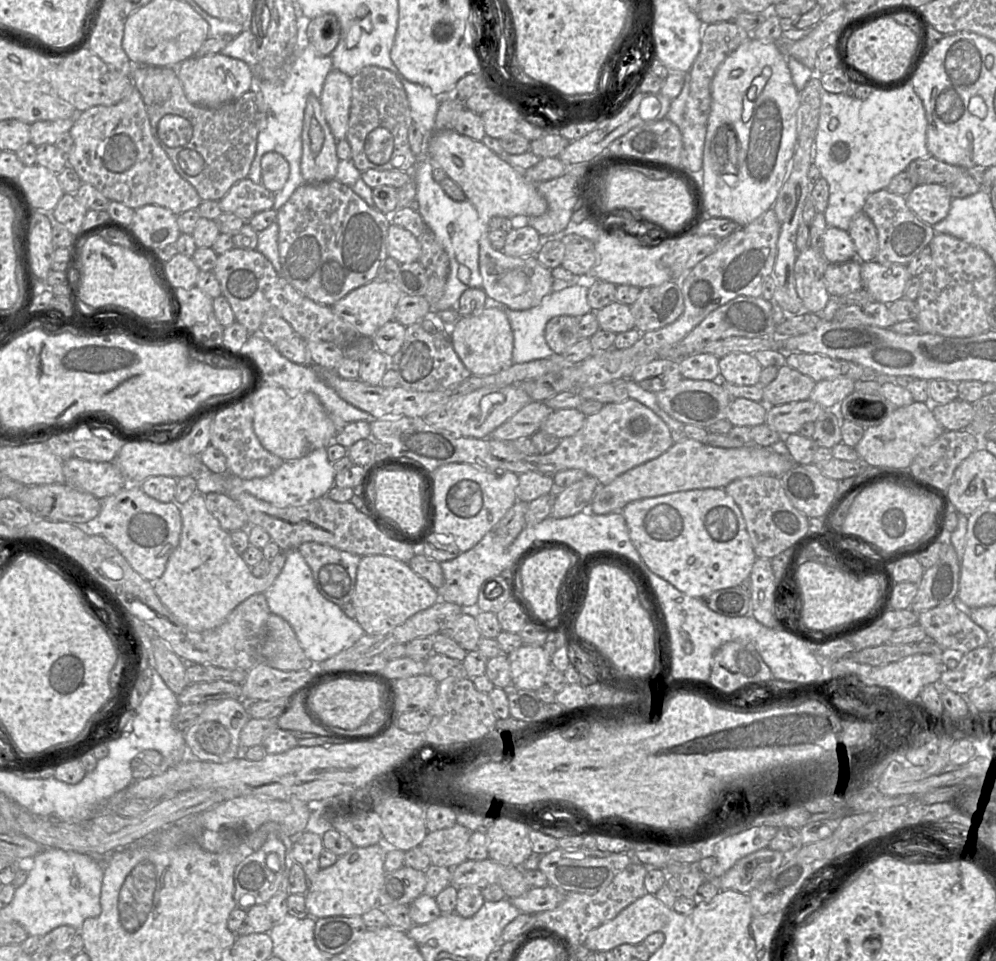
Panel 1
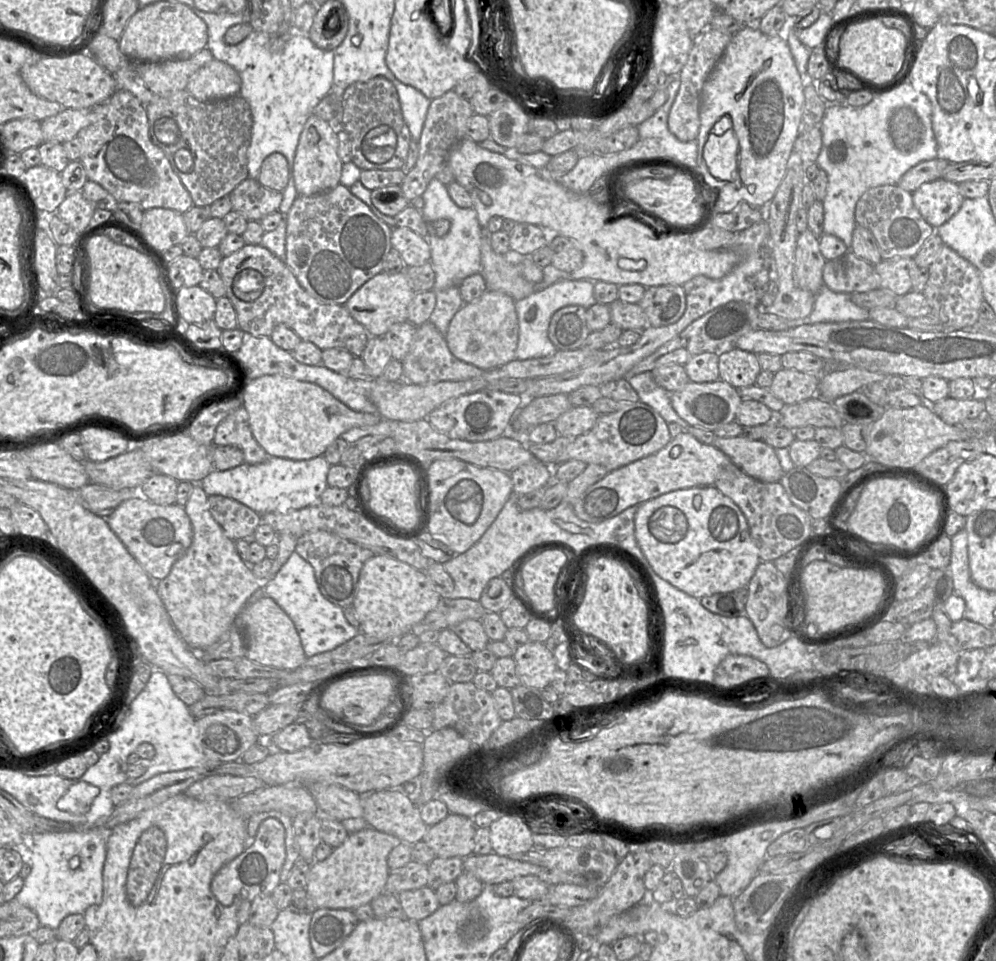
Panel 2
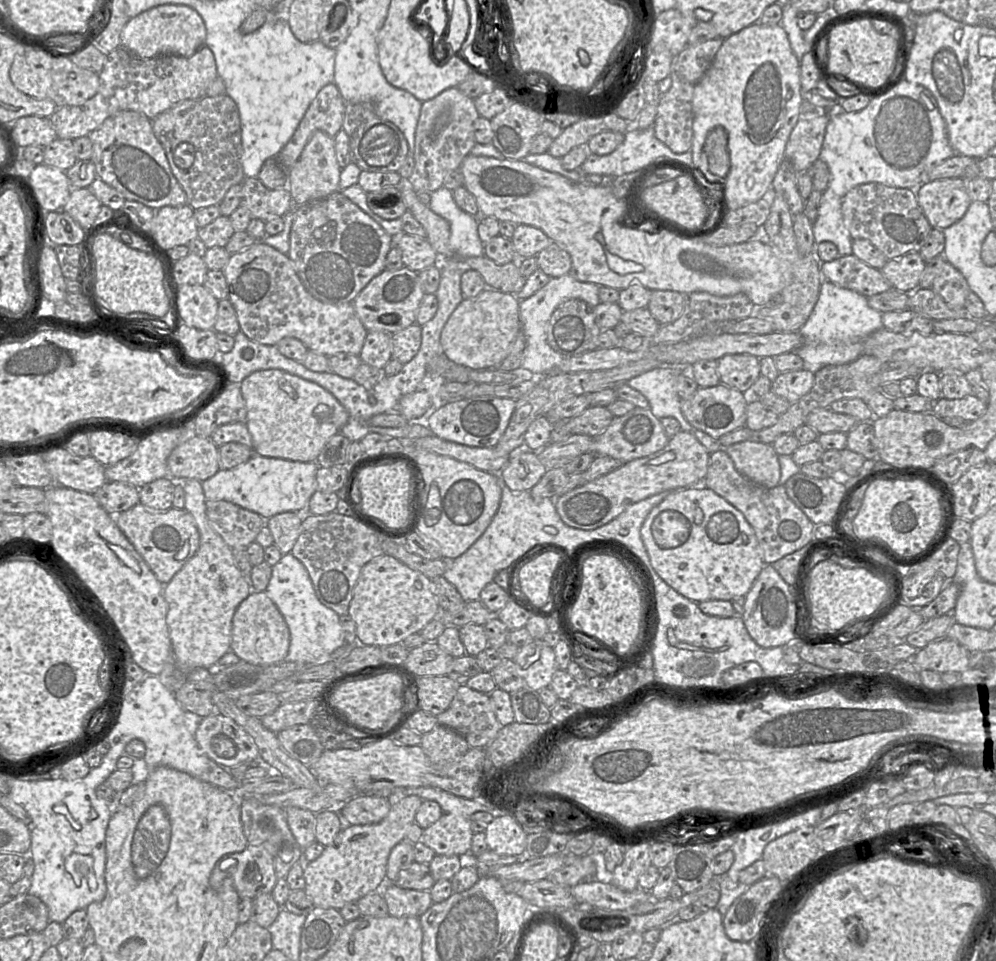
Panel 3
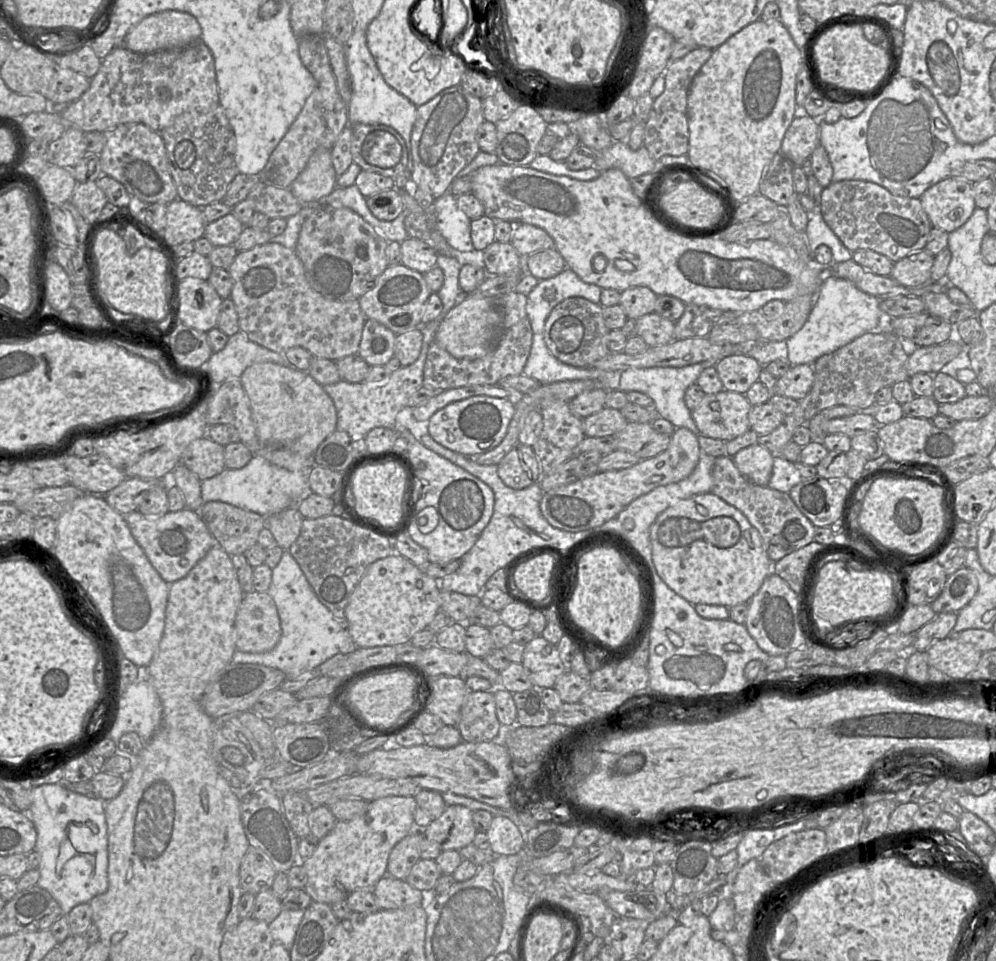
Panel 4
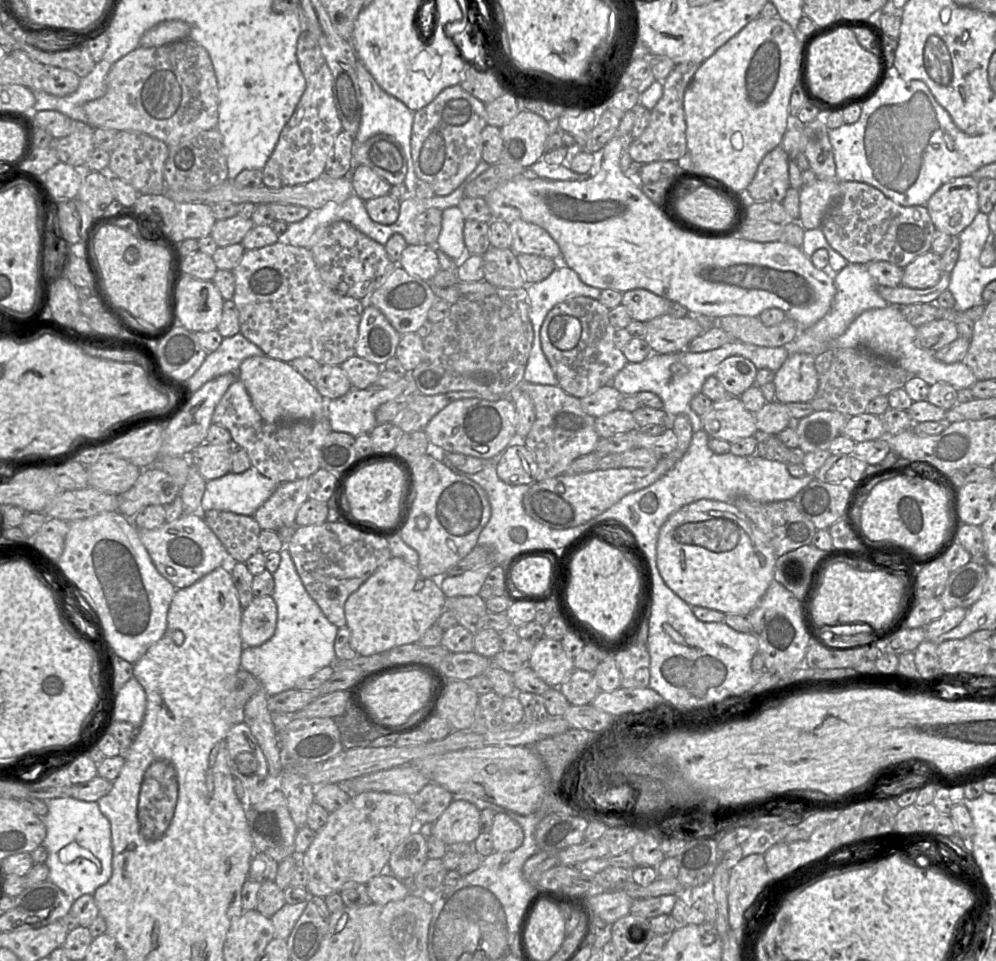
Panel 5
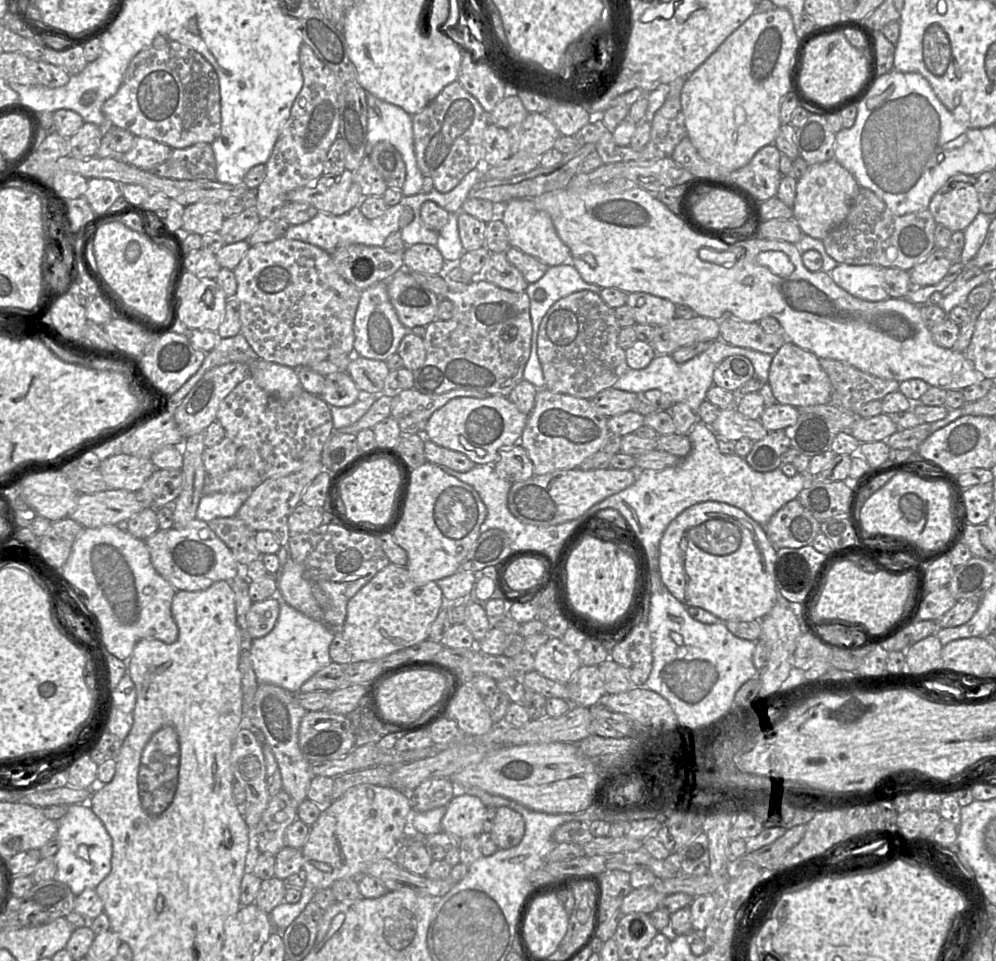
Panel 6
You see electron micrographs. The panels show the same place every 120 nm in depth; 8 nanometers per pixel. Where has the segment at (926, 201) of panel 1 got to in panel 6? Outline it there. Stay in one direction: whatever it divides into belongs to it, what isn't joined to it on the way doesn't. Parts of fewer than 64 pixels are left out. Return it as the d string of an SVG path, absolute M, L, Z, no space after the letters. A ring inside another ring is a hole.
M977 176L949 178L931 199L928 211L937 224L951 232L964 231L980 212Z

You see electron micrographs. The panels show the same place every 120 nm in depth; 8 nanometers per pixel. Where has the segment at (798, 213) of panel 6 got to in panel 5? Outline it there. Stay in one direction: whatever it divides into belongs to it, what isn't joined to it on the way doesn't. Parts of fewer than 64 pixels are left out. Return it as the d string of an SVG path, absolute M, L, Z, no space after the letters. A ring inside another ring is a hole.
M816 179L811 185L803 185L799 189L799 218L798 222L805 230L819 228L822 219L837 195L839 181L837 179Z

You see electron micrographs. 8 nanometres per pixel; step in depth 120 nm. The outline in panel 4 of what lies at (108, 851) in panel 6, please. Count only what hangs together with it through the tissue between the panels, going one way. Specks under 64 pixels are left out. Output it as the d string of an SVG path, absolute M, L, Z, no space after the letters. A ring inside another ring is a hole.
M63 782L43 784L31 790L32 803L28 815L34 823L37 840L35 851L40 855L37 886L47 890L59 904L62 915L68 915L77 905L89 903L108 889L108 834L105 802L68 790Z

